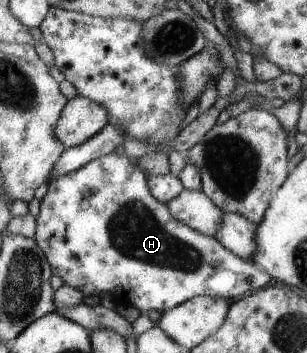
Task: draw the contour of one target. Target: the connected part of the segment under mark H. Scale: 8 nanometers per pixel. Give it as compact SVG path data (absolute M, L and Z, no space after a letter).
M109 152L48 182L46 193L39 201L39 212L34 218L35 232L33 240L45 254L52 275L57 275L57 277L61 278L63 284L78 289L84 296L97 295L97 297L101 298L102 294L108 294L113 303L115 303L115 307L121 311L129 307L134 307L137 312L146 312L155 309L155 311L159 313L171 309L199 294L234 301L259 288L267 287L269 283L273 283L270 275L263 268L259 268L253 263L235 257L235 255L228 249L225 249L215 238L201 235L199 232L187 227L184 223L177 221L169 213L167 204L157 201L149 193L146 186L146 178L143 170L137 165L137 162L133 158L127 157L124 154L119 155L114 152Z

